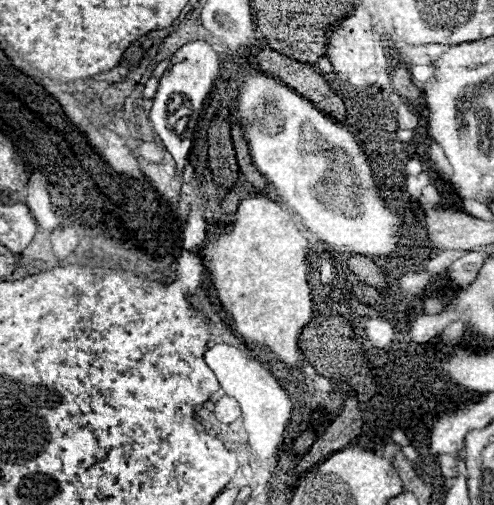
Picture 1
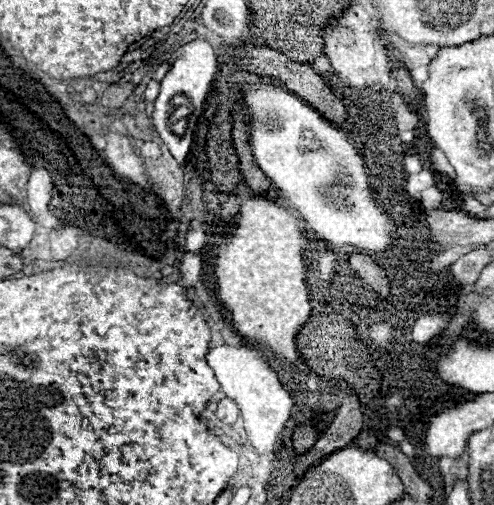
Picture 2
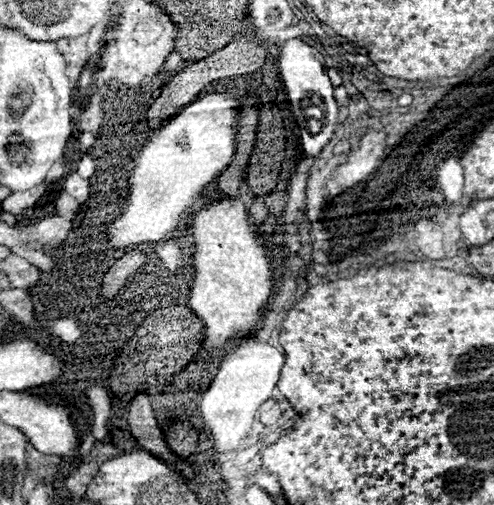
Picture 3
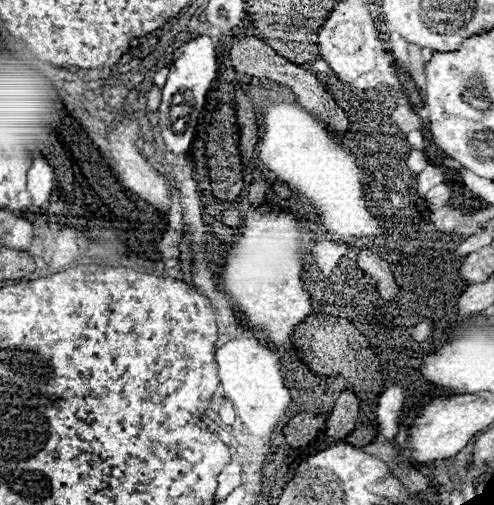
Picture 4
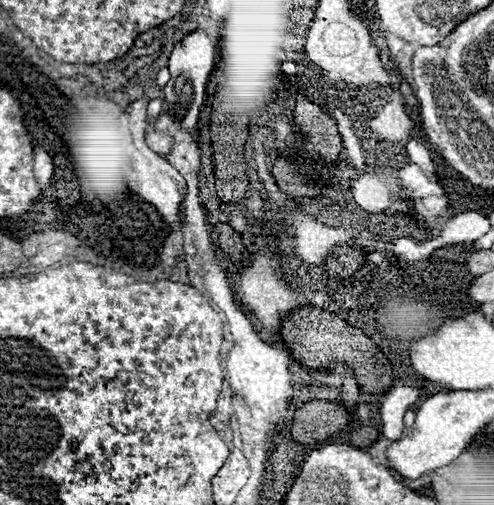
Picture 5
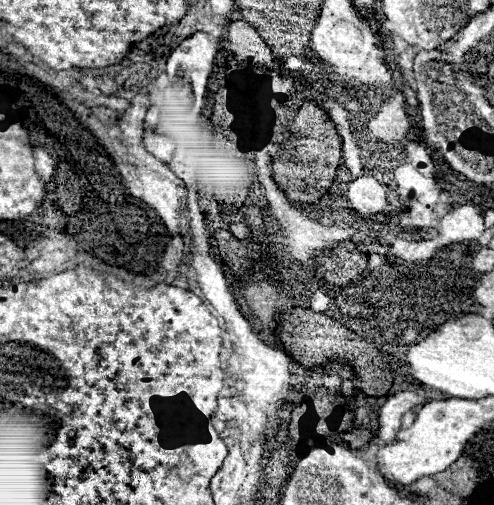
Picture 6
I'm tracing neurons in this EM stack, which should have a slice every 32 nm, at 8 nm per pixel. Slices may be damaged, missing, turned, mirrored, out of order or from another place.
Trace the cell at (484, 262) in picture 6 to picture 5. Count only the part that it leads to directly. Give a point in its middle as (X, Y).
(481, 263)

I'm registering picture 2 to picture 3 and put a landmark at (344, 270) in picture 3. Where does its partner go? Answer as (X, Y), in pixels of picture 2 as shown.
(145, 269)

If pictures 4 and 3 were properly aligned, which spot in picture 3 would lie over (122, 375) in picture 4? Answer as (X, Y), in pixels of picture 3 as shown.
(377, 376)

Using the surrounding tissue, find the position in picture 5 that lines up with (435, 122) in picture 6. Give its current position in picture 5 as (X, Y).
(436, 122)

